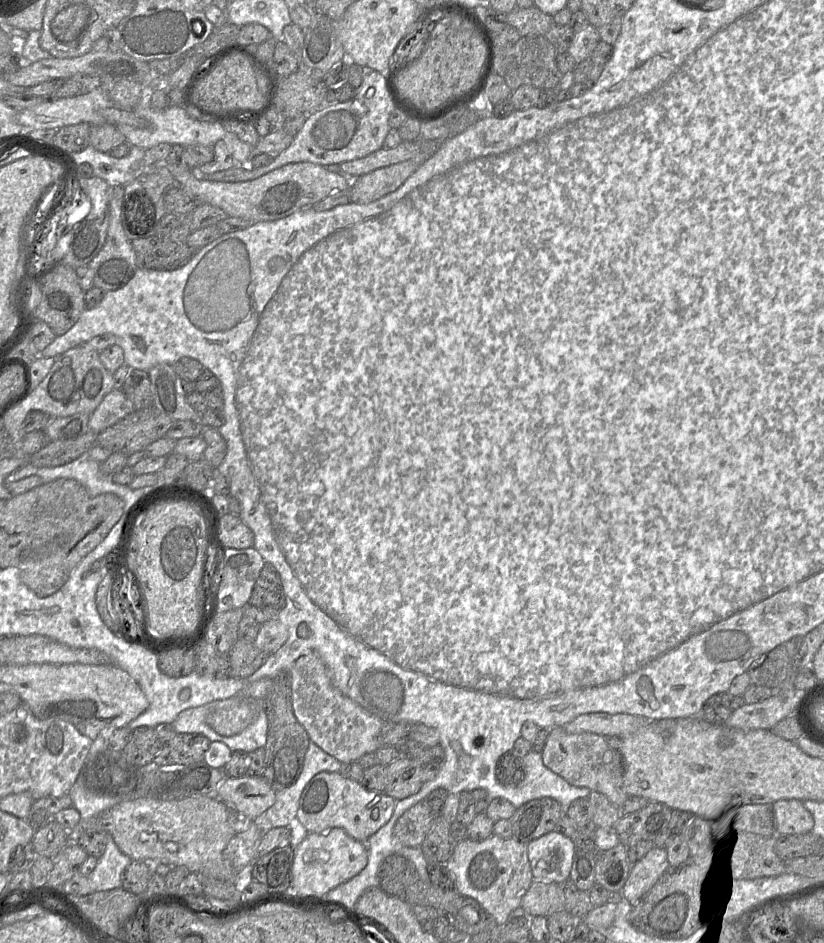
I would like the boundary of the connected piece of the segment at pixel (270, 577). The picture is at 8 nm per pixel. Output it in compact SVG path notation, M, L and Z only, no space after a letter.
M265 563L254 583L248 605L259 608L267 619L277 618L285 606L285 593L278 571Z

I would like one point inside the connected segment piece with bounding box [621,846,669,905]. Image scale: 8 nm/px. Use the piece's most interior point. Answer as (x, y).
(644, 873)

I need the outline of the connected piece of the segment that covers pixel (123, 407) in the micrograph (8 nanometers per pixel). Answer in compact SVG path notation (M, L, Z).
M113 389L90 415L89 430L98 434L129 415L133 410L132 404L122 389Z

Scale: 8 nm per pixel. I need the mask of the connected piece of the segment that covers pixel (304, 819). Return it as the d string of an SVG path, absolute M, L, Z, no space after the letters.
M321 772L304 787L296 818L308 833L324 833L340 828L353 839L366 842L389 821L395 804L396 800L391 796L369 790L361 782L349 779L340 772Z

